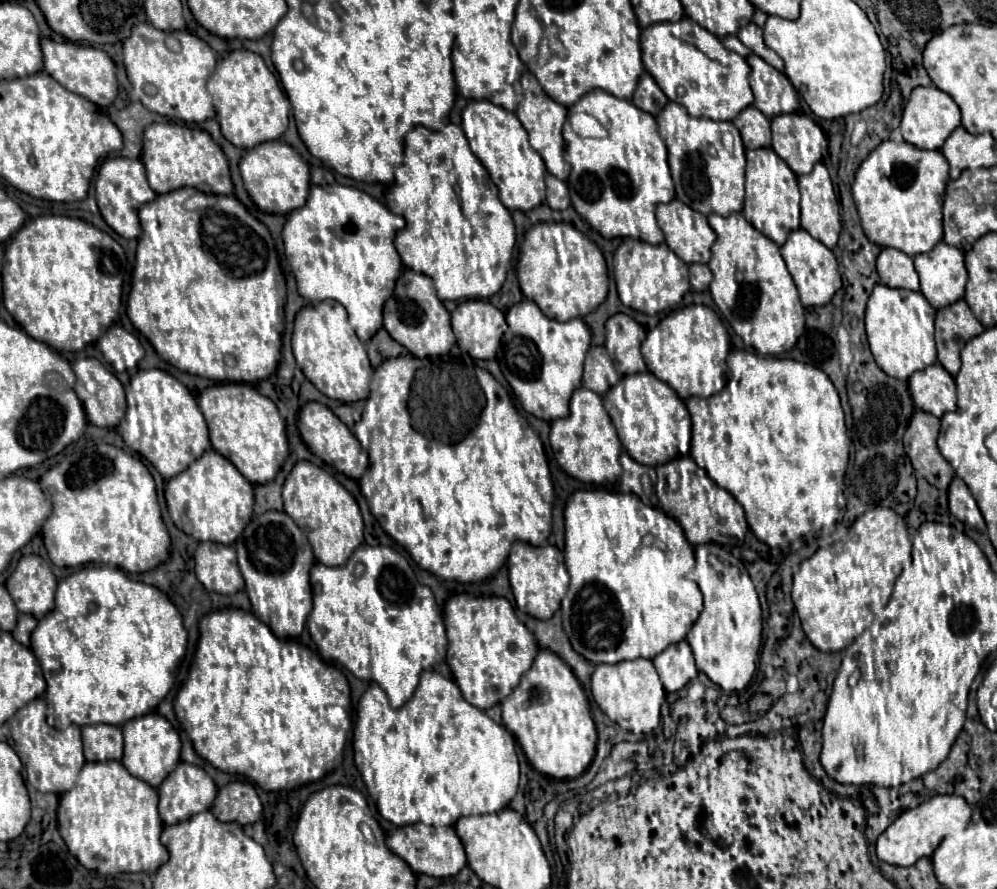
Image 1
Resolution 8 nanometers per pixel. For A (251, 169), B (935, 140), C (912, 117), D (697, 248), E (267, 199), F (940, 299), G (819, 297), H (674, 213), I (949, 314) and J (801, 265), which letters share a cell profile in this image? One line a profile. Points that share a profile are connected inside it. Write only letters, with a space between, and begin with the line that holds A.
A E
B C
D H
F
G J
I

